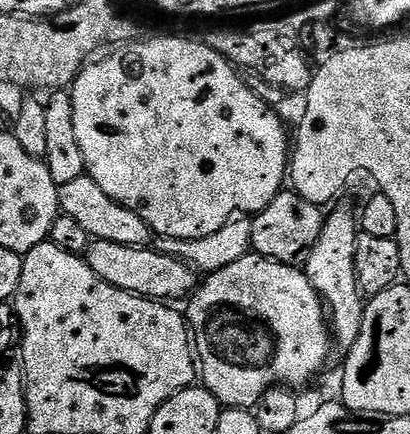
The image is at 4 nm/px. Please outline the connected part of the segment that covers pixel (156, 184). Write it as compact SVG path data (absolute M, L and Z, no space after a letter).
M143 36L137 42L128 42L111 49L102 57L83 66L69 91L72 100L72 124L76 124L76 140L80 140L80 152L84 156L86 174L92 180L96 180L103 192L107 196L112 196L112 200L116 200L116 204L124 204L124 208L136 212L136 216L140 216L140 220L144 220L144 224L148 224L148 228L157 237L200 240L204 236L212 236L212 232L220 232L220 228L224 228L239 216L258 215L264 208L268 208L268 204L272 204L272 200L276 200L278 194L283 193L292 153L291 139L286 139L286 126L282 123L281 116L274 111L277 109L271 103L260 100L260 96L256 96L256 92L248 88L245 77L239 73L234 63L220 56L220 52L208 48L197 37Z

